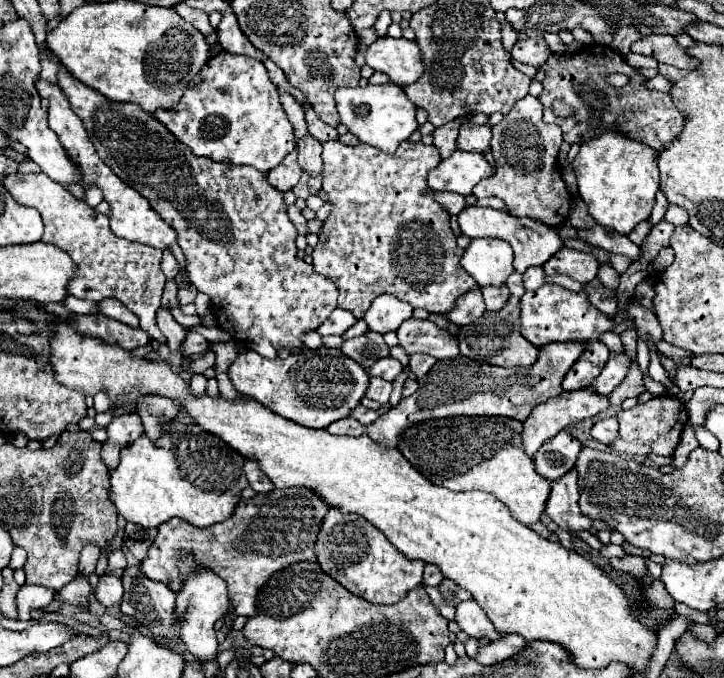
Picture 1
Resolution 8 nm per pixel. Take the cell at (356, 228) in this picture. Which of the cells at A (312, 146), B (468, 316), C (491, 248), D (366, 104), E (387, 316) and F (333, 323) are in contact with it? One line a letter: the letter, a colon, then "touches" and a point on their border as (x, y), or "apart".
A: touches (321, 159)
B: touches (461, 296)
C: touches (466, 271)
D: touches (382, 149)
E: touches (391, 295)
F: touches (350, 312)

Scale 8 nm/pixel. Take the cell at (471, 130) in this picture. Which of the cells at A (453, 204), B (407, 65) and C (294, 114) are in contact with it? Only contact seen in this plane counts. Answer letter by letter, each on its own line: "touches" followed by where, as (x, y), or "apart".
A: apart
B: apart
C: apart

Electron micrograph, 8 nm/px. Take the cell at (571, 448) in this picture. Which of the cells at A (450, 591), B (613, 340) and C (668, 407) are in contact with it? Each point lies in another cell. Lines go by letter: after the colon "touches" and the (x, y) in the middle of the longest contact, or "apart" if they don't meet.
A: apart
B: apart
C: apart

